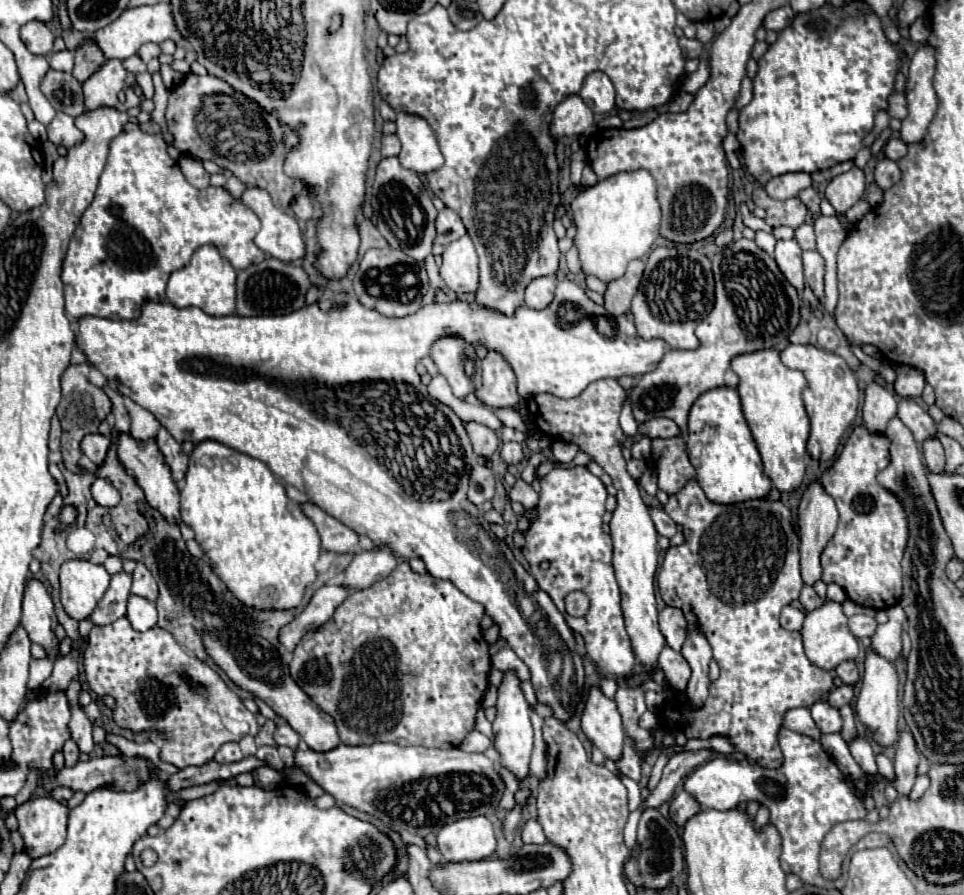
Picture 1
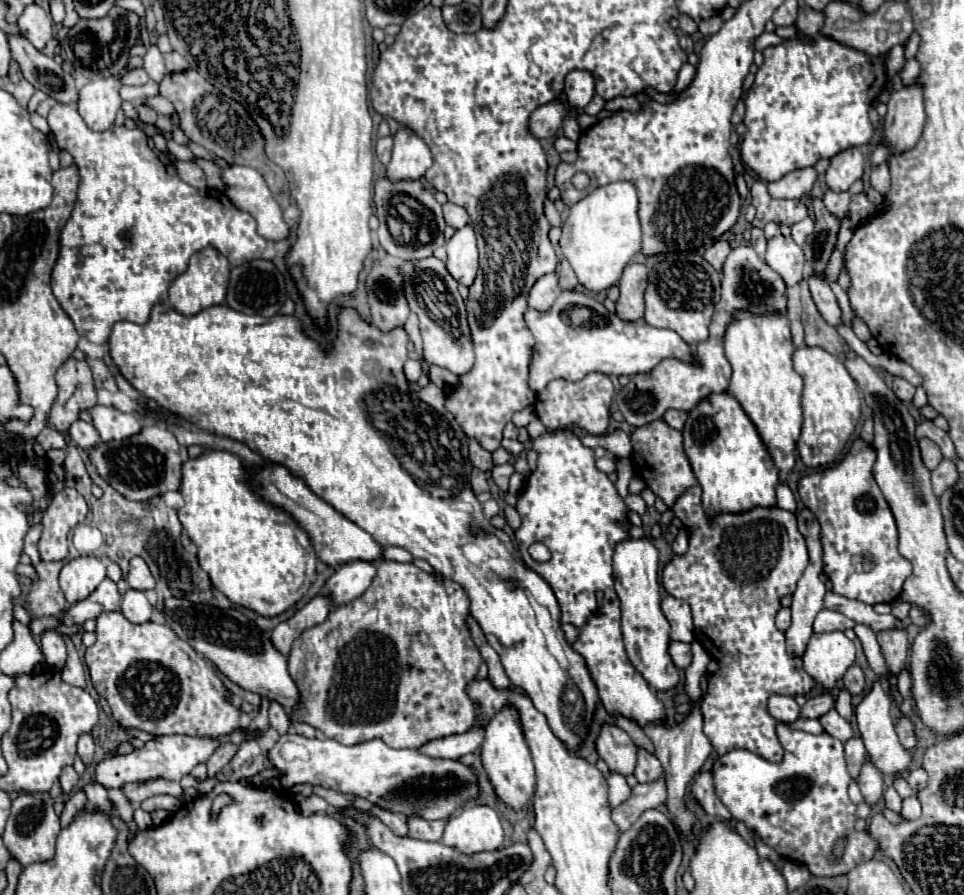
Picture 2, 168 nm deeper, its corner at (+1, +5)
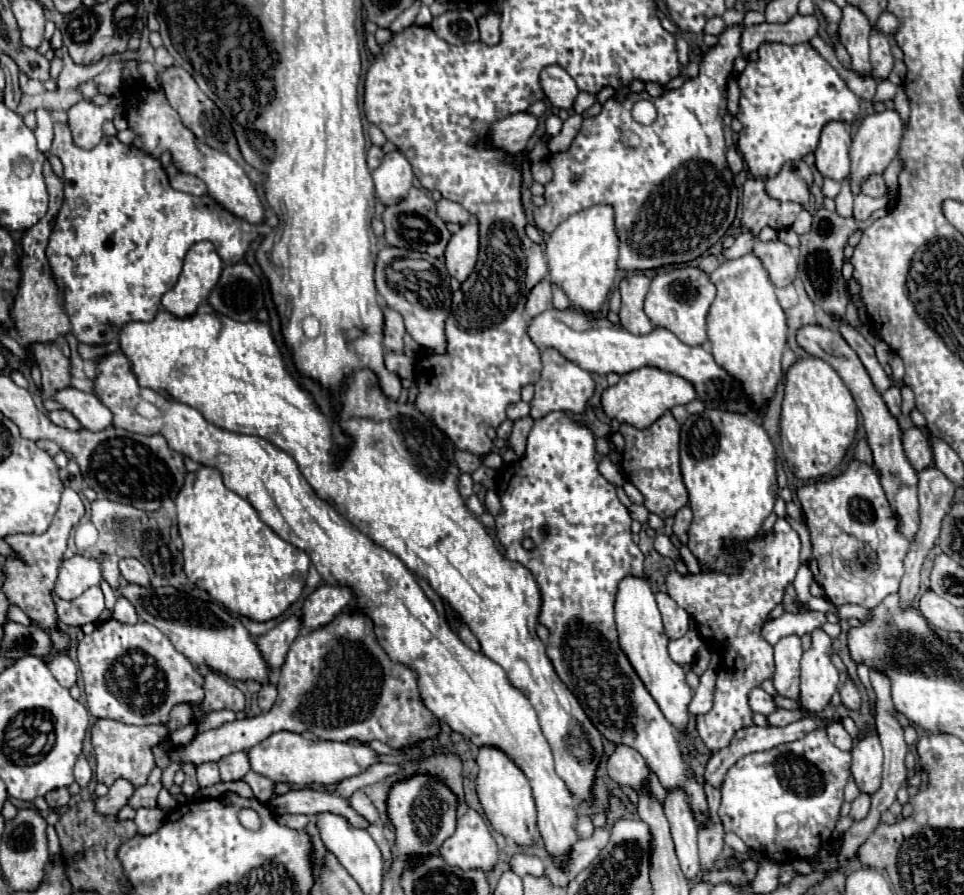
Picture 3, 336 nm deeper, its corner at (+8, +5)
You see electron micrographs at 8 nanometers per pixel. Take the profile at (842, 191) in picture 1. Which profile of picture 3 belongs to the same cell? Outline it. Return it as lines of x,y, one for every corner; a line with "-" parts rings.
837,121
825,125
819,147
815,151
815,159
817,159
815,165
819,173
833,181
847,179
851,173
849,149
851,149
851,135
847,125

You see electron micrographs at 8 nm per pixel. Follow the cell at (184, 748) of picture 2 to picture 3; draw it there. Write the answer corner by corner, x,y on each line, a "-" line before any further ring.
357,607
337,615
319,629
297,635
281,667
277,689
279,697
269,713
197,733
187,745
169,749
169,759
173,763
193,765
219,761
229,753
251,749
277,731
311,731
327,741
357,739
369,743
377,739
391,747
411,745
441,733
439,719
427,709
419,695
417,673
409,665
393,663
387,657
375,637
373,621

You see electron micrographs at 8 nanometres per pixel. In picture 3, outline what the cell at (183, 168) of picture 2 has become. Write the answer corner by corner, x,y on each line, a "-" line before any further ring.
181,171
171,179
171,187
177,191
191,193
191,195
205,195
207,193
207,185
199,177
189,175
189,173
181,173

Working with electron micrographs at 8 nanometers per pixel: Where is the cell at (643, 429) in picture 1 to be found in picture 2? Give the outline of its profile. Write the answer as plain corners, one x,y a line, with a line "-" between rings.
670,409
666,415
664,415
664,421
674,427
674,429
682,429
684,427
684,421
686,421
688,413
686,411
676,411
676,409

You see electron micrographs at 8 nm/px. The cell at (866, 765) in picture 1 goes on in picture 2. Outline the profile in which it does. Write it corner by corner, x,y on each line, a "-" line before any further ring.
870,761
864,763
864,769
860,773
858,787
860,787
862,795
864,795
864,801
870,807
874,807
876,803
880,803
882,793
884,793
884,783
882,783
882,775
878,773
878,769

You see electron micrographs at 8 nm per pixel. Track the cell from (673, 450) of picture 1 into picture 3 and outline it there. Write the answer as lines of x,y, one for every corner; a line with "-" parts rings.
669,411
647,429
637,429
627,423
619,427
625,439
625,451
621,459
623,473
643,493
645,507
657,513
661,519
673,517
677,509
687,505
687,489
679,469
679,429
679,423

